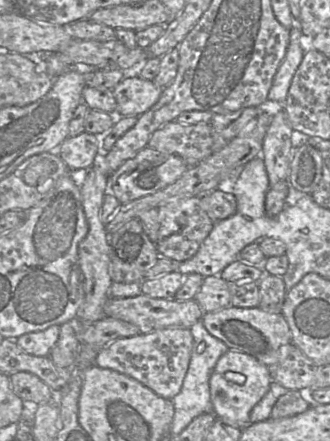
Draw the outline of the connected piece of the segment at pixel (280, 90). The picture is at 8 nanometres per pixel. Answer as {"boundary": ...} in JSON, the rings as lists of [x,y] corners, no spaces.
{"boundary":[[[296,23],[289,31],[290,39],[285,57],[278,67],[267,96],[269,101],[278,103],[284,103],[291,80],[305,54],[304,49],[301,47],[302,32],[300,24]]]}

